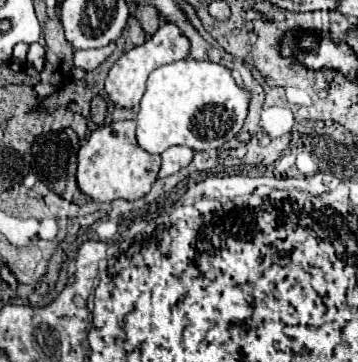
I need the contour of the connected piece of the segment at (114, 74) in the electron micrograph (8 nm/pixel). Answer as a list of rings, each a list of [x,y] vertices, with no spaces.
[[[161,19],[159,29],[157,29],[155,35],[151,35],[151,39],[147,39],[143,45],[133,47],[131,51],[127,51],[111,67],[111,71],[109,71],[107,79],[105,79],[105,93],[113,101],[115,107],[137,109],[139,101],[141,101],[141,97],[145,93],[145,83],[147,83],[149,73],[153,69],[165,65],[165,63],[173,63],[173,61],[185,59],[187,55],[189,55],[189,39],[185,35],[181,35],[181,31],[173,23],[167,23],[165,19]]]

